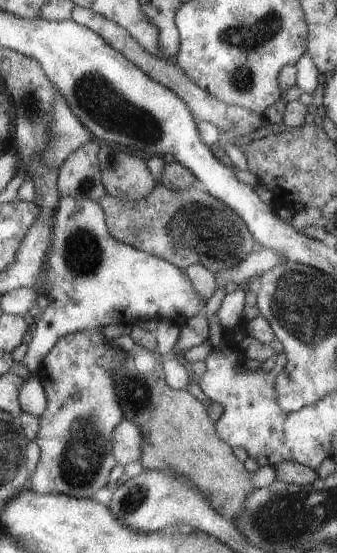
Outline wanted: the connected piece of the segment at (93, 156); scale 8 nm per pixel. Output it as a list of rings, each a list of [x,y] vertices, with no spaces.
[[[95,141],[85,142],[74,149],[57,168],[56,188],[59,196],[84,197],[98,202],[105,195],[98,168],[97,151],[100,147]]]

